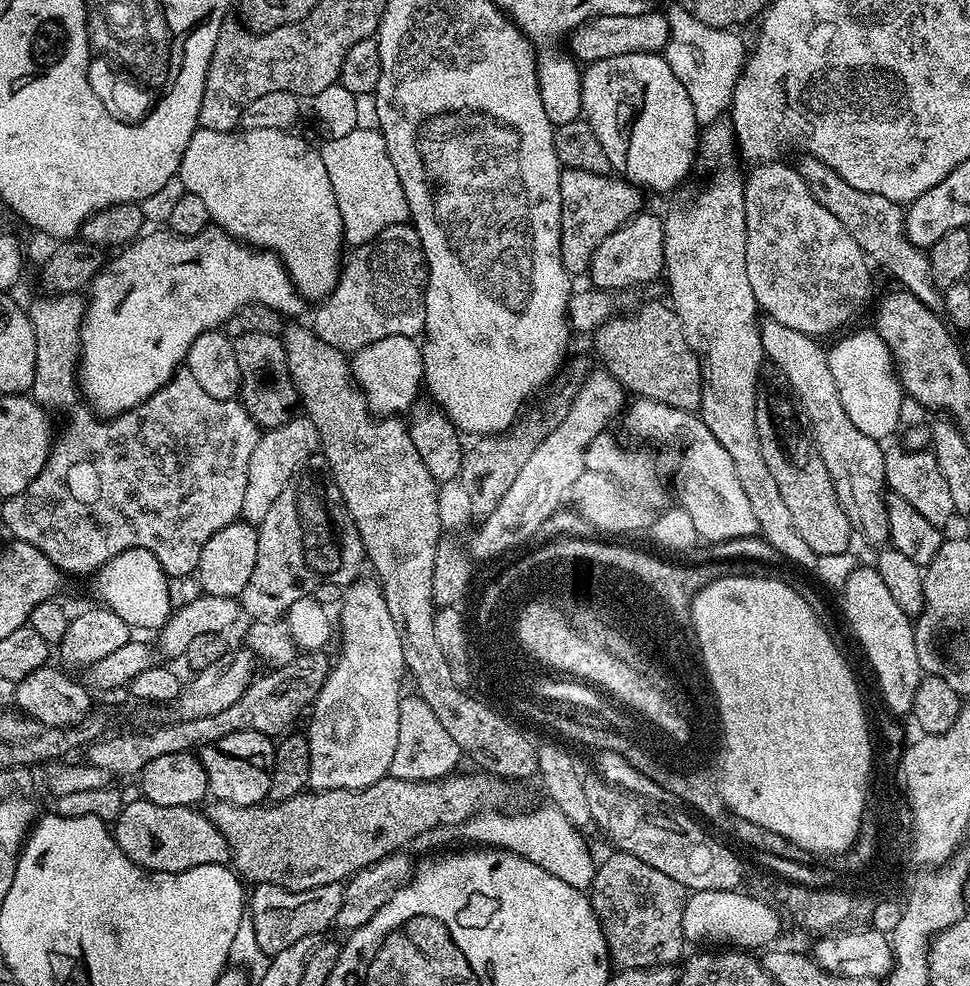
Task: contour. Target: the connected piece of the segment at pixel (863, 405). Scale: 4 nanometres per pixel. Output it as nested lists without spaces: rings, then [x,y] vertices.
[[[875,329],[858,330],[828,352],[839,398],[854,426],[872,440],[883,441],[896,428],[904,403],[903,388],[892,363],[892,353]]]

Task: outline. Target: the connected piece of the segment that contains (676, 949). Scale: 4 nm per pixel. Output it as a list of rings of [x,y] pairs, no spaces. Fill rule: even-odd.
[[[619,850],[613,853],[599,861],[590,889],[592,909],[608,940],[613,965],[617,969],[675,965],[675,960],[685,955],[682,914],[690,895],[688,889],[662,874],[662,870],[646,866],[634,854]]]

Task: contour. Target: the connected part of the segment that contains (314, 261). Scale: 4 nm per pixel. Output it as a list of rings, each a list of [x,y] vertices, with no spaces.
[[[197,127],[196,133],[190,138],[190,146],[186,146],[186,154],[182,154],[178,175],[184,184],[184,191],[198,194],[198,198],[202,198],[208,211],[208,219],[215,227],[229,232],[241,244],[249,245],[256,250],[267,250],[269,253],[275,253],[284,268],[287,269],[287,276],[292,280],[292,284],[305,301],[316,300],[315,302],[320,302],[332,293],[337,280],[340,278],[342,271],[340,248],[345,247],[344,227],[342,226],[342,214],[338,212],[338,198],[334,198],[334,186],[330,186],[330,178],[326,175],[326,166],[322,166],[319,147],[315,143],[313,145],[307,144],[302,137],[295,136],[294,133],[295,131],[292,130],[254,130],[253,128],[219,132],[218,130]]]

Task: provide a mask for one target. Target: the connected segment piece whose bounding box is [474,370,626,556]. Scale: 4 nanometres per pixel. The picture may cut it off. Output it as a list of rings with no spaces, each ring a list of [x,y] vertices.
[[[606,370],[589,371],[579,381],[575,389],[570,410],[566,410],[566,418],[558,422],[558,426],[544,439],[543,444],[530,454],[526,466],[518,470],[518,478],[514,478],[514,486],[499,500],[493,512],[487,513],[479,523],[482,536],[474,540],[474,552],[478,556],[490,556],[498,550],[526,538],[540,521],[552,512],[560,496],[572,490],[574,482],[586,471],[584,465],[585,449],[591,446],[594,438],[606,432],[607,424],[619,417],[626,408],[626,389]]]

